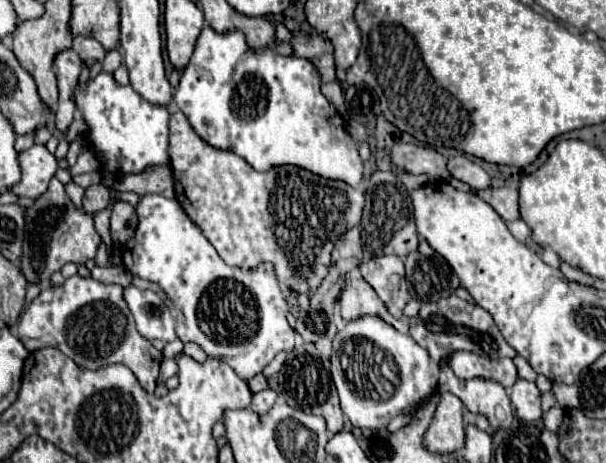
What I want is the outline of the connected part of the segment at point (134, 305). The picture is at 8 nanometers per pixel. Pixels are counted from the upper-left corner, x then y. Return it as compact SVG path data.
M127 286L123 290L125 302L129 304L131 314L135 316L137 330L147 340L163 340L171 342L177 338L175 322L169 312L169 306L161 300L161 296L153 290L141 290L135 286Z

